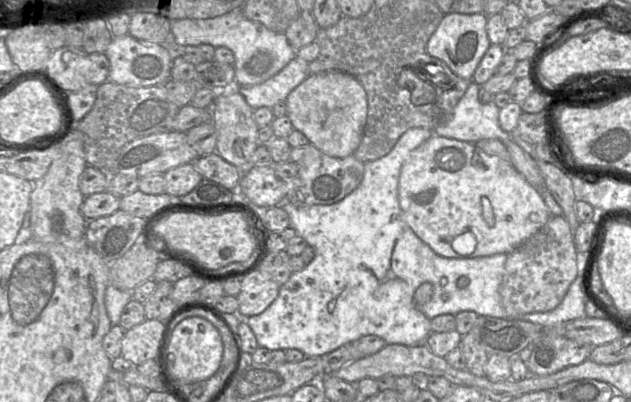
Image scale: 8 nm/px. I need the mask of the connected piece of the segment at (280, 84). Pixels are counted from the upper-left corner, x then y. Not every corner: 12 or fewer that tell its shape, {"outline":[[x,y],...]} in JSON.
{"outline":[[297,55],[276,75],[239,93],[255,110],[273,108],[308,77]]}

